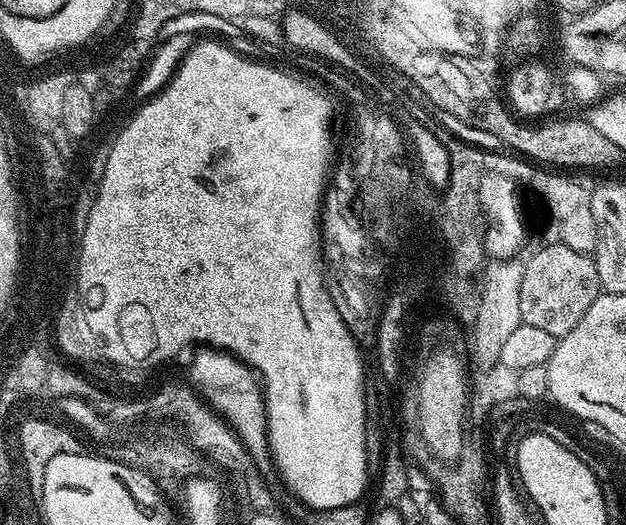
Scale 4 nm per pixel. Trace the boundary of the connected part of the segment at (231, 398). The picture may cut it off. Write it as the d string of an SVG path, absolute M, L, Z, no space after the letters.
M204 346L192 354L187 383L194 389L196 395L210 405L231 428L236 429L241 440L267 441L268 410L264 407L264 393L257 373L237 356L233 356L230 352L222 352L218 348Z

